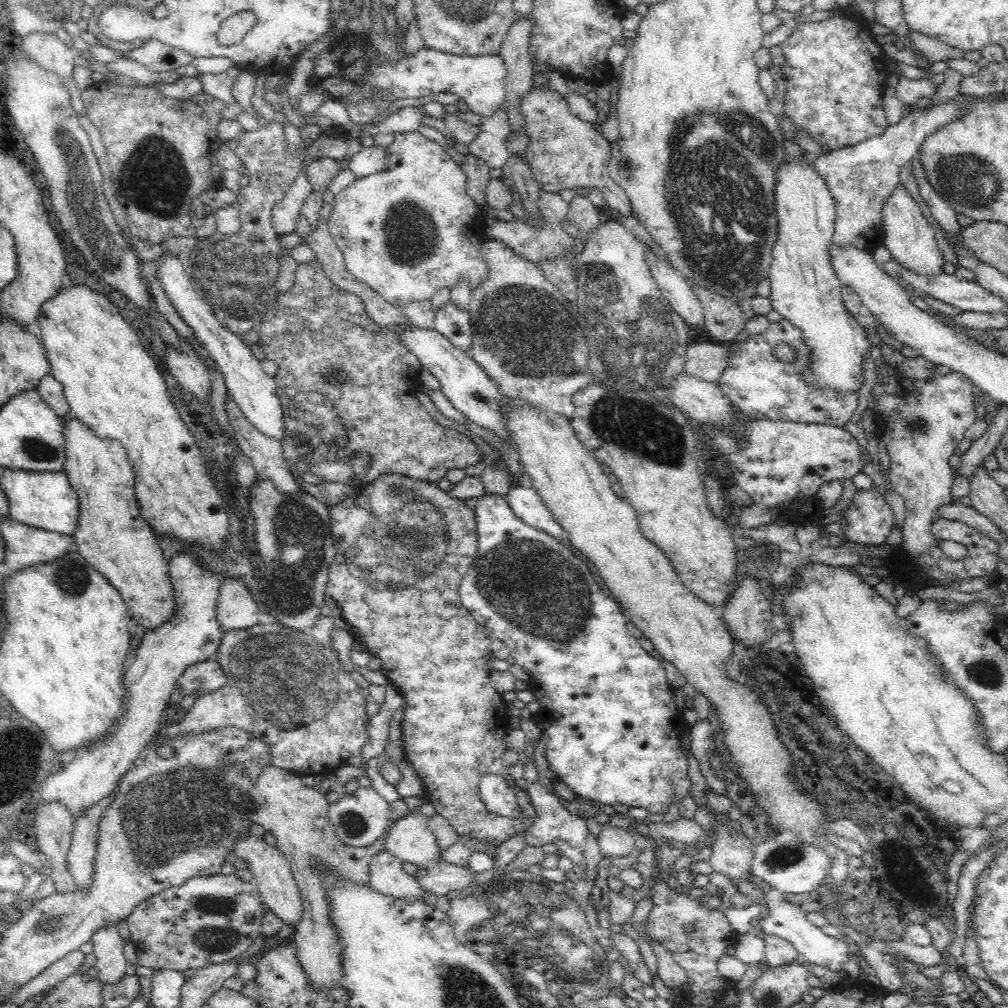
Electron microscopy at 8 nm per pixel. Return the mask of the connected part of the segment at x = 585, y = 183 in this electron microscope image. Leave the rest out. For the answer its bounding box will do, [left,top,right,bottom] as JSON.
[519,88,630,217]

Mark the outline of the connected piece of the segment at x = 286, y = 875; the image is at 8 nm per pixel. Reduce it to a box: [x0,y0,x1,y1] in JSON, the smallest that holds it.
[231,832,304,926]

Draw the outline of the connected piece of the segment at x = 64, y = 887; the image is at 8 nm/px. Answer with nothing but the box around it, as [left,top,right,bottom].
[34,801,76,892]

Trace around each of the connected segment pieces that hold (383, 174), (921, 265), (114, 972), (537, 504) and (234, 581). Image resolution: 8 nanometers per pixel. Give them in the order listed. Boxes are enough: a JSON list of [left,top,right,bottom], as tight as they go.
[[327,132,488,310],[883,184,944,276],[90,926,126,982],[506,487,565,540],[216,576,258,630]]

